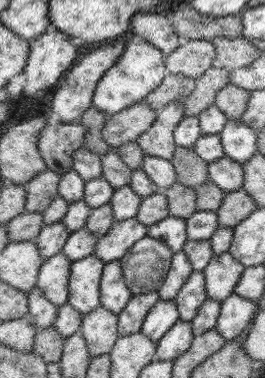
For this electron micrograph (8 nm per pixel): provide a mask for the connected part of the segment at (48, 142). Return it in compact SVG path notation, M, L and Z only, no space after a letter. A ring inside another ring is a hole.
M79 122L46 124L38 138L38 149L46 168L59 175L71 170L73 153L83 147L85 135L86 128Z

